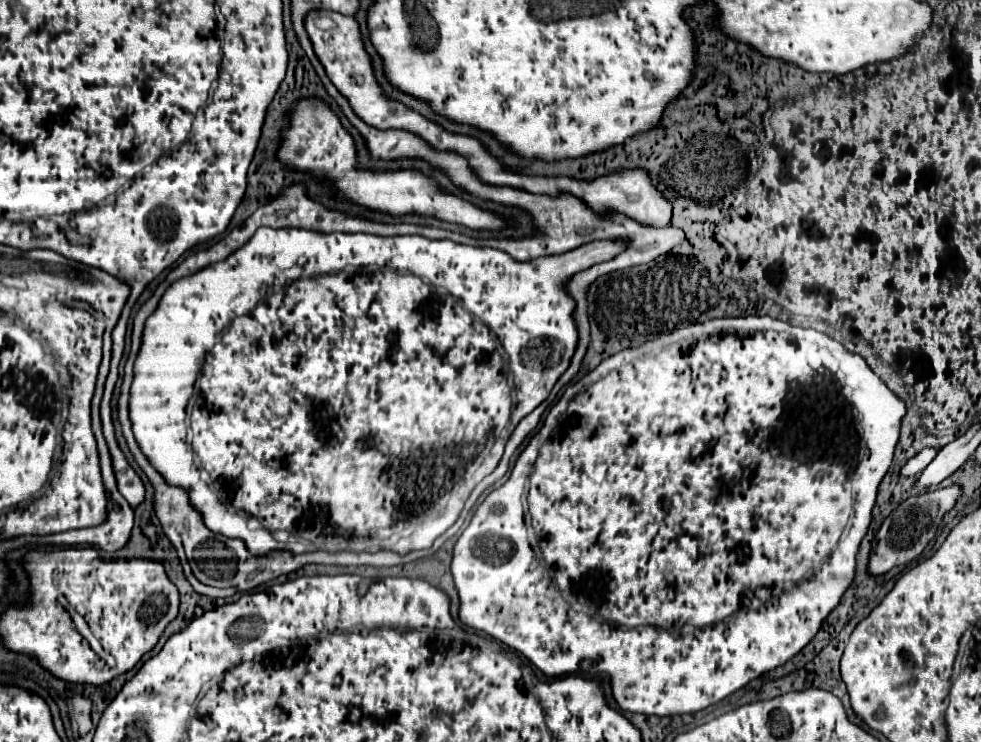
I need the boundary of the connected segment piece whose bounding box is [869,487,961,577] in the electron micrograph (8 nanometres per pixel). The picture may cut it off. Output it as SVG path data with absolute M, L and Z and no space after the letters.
M945 487L945 489L935 489L927 491L923 495L909 497L903 501L879 527L875 539L871 541L871 553L869 553L869 575L885 575L897 565L905 565L913 561L925 545L935 537L935 531L939 527L939 521L943 515L955 505L955 501L961 497L959 487Z

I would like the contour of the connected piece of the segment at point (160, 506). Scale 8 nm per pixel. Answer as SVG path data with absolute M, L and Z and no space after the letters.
M125 419L125 423L121 423L121 429L123 429L123 437L129 445L129 451L133 453L137 465L143 469L143 473L149 477L149 481L155 489L153 509L155 509L155 515L157 515L165 535L181 537L181 531L189 529L189 523L201 523L201 515L197 515L197 511L193 511L193 507L189 507L189 499L187 499L185 491L181 491L179 487L169 487L165 483L165 479L161 479L161 475L157 475L157 471L153 471L153 467L149 465L145 455L141 455L141 449L137 449L129 419Z

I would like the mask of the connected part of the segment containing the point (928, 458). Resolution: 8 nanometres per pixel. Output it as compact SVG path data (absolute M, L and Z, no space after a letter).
M923 449L921 453L917 453L913 459L909 459L903 467L901 467L901 477L915 477L919 475L937 455L937 449Z

